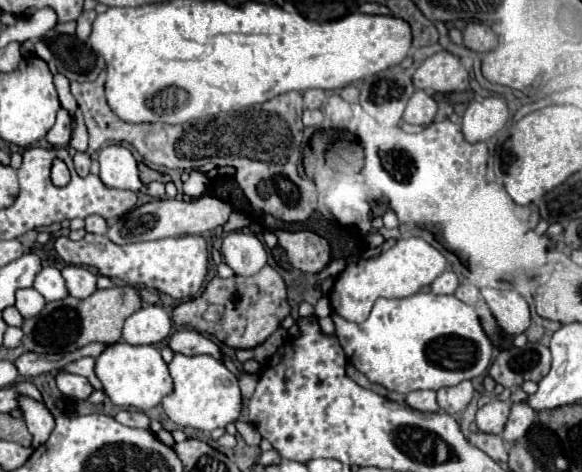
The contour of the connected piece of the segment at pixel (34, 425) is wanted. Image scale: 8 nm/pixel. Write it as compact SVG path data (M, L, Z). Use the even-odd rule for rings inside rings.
M21 398L21 410L25 414L25 422L27 422L27 428L29 432L33 434L33 448L41 446L49 434L53 432L55 428L55 420L51 416L51 412L45 408L45 404L41 402L35 402L31 398Z

